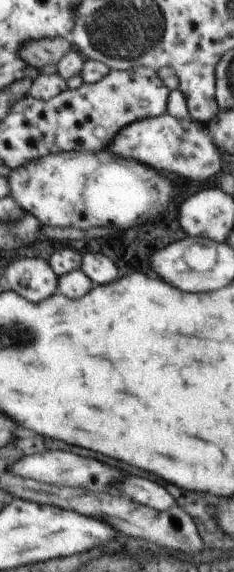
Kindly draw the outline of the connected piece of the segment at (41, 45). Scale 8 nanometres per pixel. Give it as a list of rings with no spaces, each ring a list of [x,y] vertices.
[[[44,38],[26,42],[20,48],[20,55],[26,65],[39,71],[45,65],[57,65],[71,49],[70,38]]]

